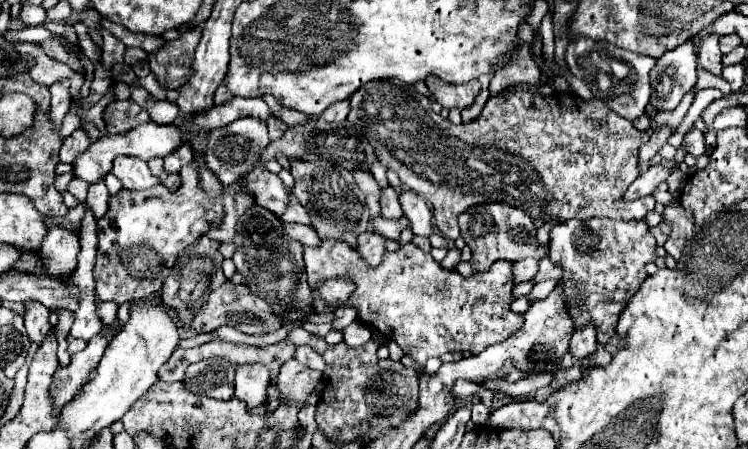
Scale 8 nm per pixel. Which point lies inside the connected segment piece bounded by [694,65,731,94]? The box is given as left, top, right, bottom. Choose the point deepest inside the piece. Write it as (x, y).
(705, 80)

